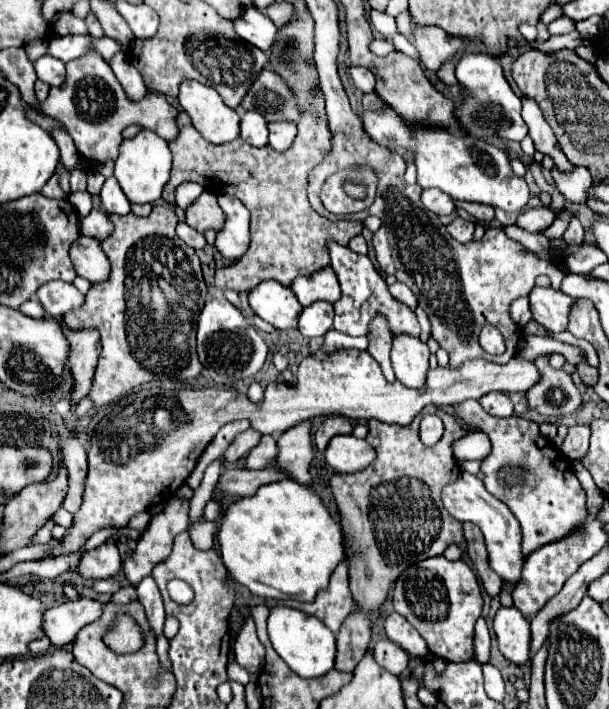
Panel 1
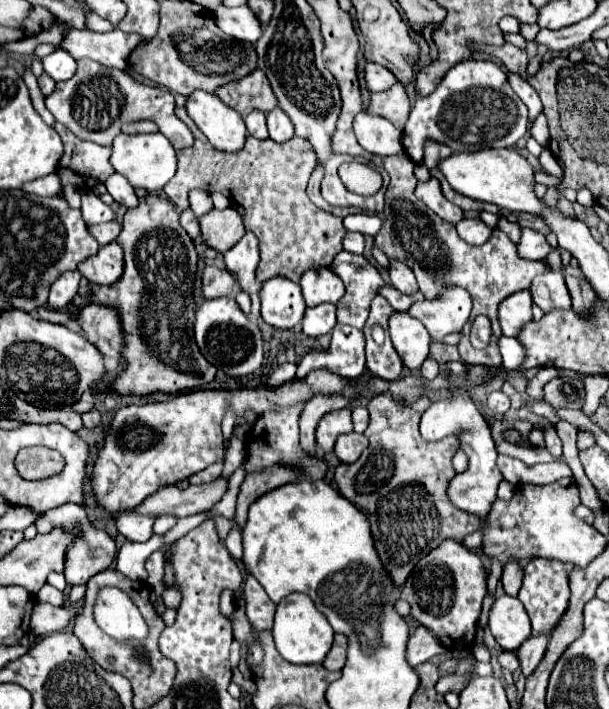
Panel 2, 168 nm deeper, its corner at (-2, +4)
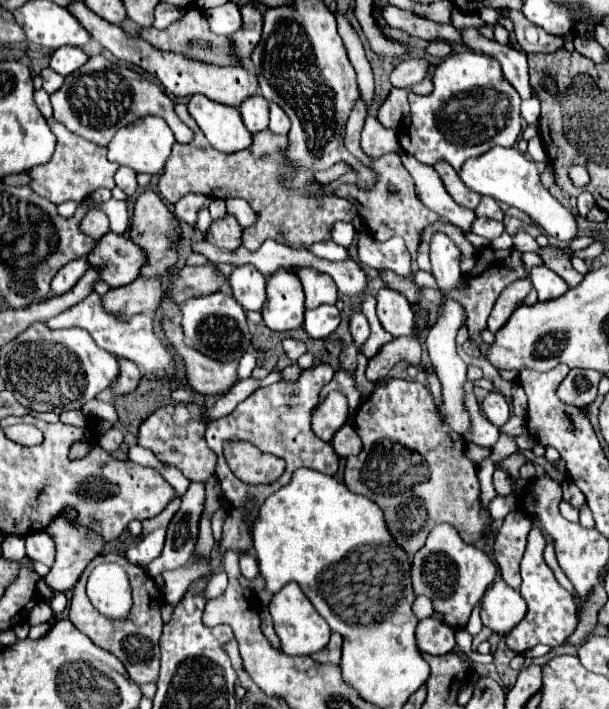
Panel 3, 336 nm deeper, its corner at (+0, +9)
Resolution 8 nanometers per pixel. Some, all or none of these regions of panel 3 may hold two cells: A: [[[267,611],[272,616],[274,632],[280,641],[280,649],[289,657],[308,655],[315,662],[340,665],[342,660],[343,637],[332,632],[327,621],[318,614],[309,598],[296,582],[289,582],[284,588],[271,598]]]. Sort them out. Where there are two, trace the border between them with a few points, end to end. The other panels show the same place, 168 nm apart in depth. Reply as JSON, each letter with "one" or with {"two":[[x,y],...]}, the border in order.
{"A":{"two":[[332,632],[329,635],[328,642],[309,656]]}}

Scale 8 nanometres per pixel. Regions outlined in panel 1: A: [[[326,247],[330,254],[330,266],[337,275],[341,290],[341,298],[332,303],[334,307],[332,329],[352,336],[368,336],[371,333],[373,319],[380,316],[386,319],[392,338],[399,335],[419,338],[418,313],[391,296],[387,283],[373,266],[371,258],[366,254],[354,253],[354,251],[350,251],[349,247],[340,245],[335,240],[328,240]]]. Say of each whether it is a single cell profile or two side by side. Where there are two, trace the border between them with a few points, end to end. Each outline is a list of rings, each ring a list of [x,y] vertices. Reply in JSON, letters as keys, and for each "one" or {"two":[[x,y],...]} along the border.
{"A":"one"}

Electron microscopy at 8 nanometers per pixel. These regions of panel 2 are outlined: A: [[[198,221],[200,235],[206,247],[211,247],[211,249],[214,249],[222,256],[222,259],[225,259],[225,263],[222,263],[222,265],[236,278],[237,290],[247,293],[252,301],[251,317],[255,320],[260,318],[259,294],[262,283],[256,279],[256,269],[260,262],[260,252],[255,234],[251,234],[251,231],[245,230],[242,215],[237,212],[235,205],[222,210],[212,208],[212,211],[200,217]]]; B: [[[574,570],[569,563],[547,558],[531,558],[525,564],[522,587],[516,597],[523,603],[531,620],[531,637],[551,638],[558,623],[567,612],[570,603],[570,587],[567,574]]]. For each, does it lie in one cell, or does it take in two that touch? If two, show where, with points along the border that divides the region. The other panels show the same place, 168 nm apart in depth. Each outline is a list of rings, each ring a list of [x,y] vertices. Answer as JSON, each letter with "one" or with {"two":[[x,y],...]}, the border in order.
{"A":{"two":[[246,231],[234,244],[222,256]]},"B":"one"}

